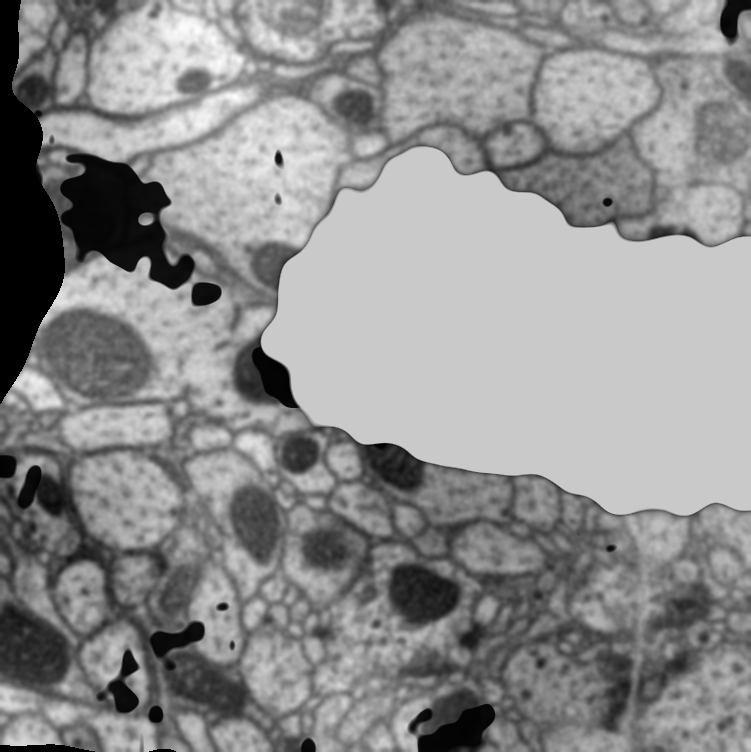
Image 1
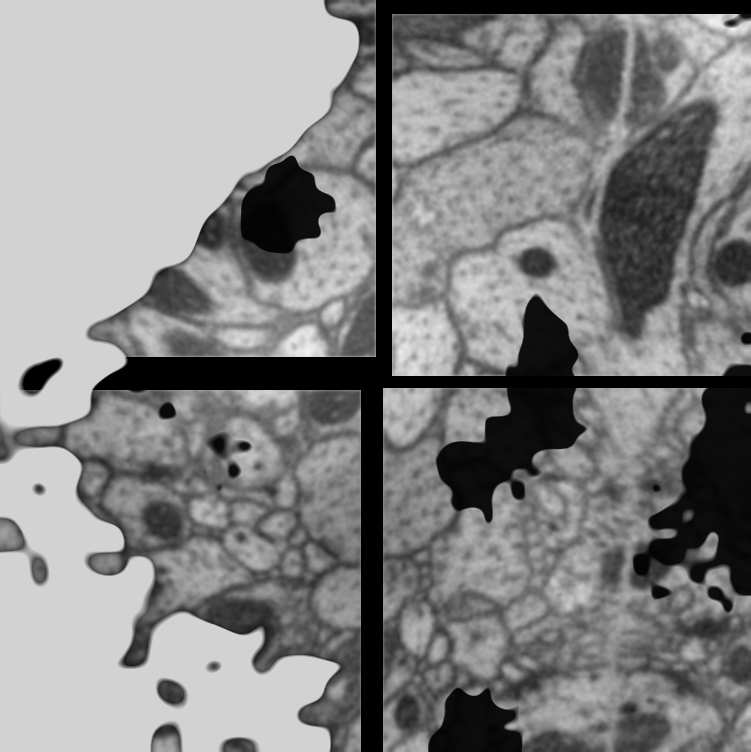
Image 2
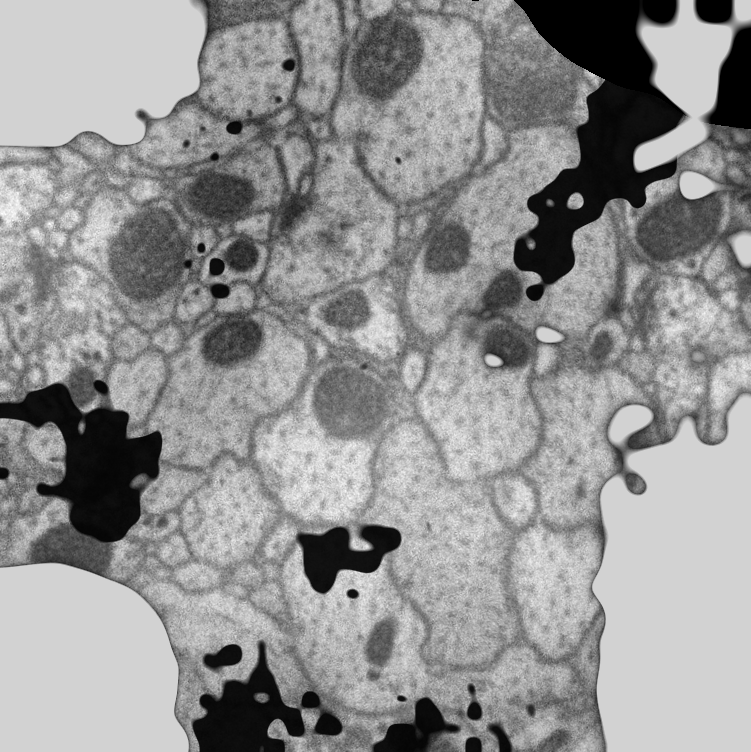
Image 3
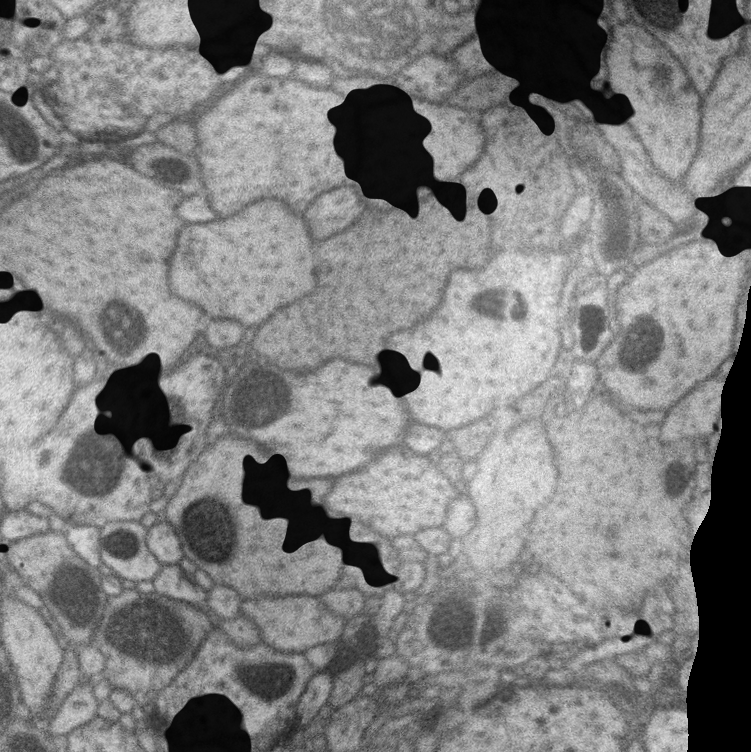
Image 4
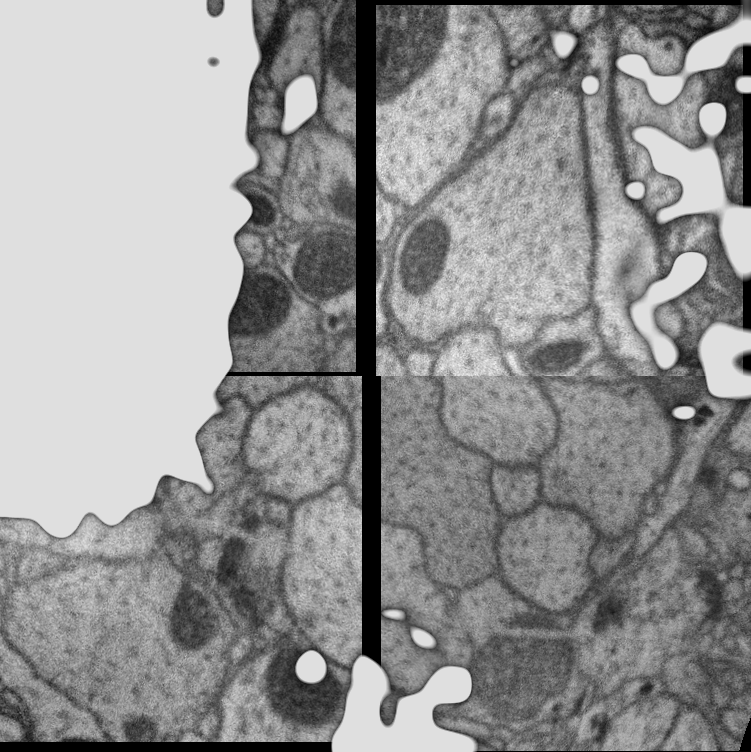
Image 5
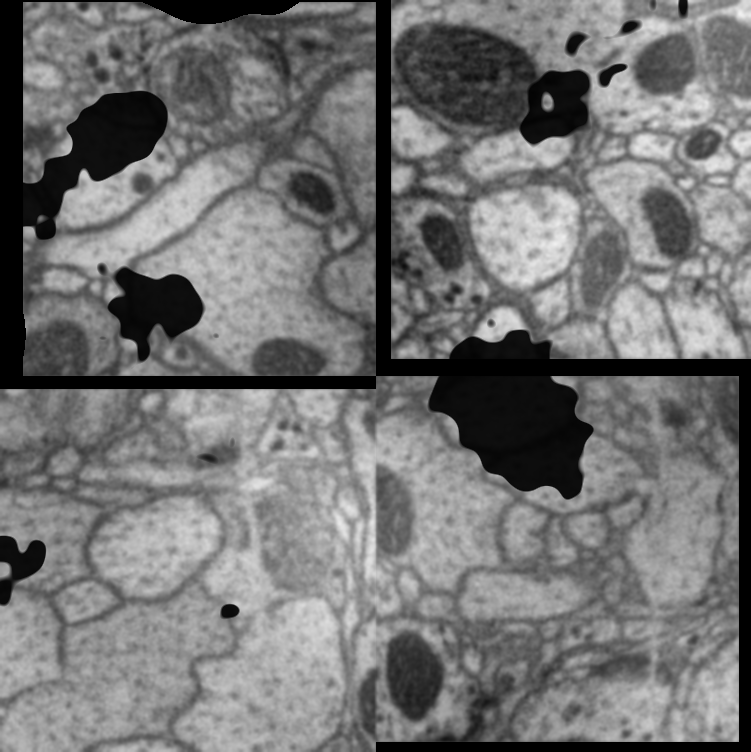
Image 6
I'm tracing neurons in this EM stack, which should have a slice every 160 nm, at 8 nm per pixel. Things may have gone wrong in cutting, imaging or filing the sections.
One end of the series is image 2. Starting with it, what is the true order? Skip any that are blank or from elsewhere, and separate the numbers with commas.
2, 3, 4, 1, 6, 5

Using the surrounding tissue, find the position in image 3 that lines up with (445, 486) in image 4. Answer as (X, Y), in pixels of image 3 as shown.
(221, 565)

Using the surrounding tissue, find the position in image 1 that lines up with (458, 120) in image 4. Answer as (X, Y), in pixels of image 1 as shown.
(624, 64)

